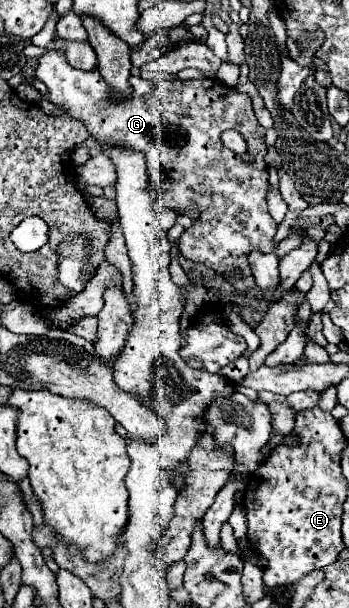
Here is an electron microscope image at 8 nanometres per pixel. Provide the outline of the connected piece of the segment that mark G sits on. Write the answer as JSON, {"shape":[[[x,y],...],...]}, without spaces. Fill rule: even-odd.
{"shape":[[[62,51],[44,53],[36,77],[48,87],[48,99],[84,123],[102,149],[126,147],[144,153],[150,187],[158,195],[158,207],[168,207],[178,215],[192,209],[198,211],[200,217],[178,237],[178,249],[188,261],[202,263],[234,281],[236,267],[244,277],[250,275],[248,255],[252,251],[274,251],[272,237],[278,225],[272,221],[266,205],[264,127],[256,121],[246,93],[226,87],[218,79],[146,81],[132,77],[132,95],[128,99],[112,99],[110,87],[98,71],[72,69]],[[226,129],[234,129],[246,139],[250,155],[256,159],[254,163],[244,163],[222,145],[220,135]]]}

